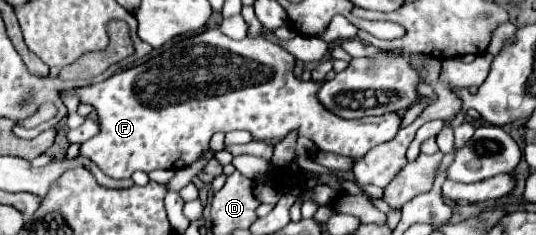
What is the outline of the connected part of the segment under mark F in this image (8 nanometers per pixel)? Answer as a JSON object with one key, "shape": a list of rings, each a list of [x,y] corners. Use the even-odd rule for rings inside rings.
{"shape":[[[207,29],[203,33],[185,37],[173,43],[163,53],[151,57],[149,61],[119,71],[97,85],[87,85],[70,89],[81,103],[89,103],[95,107],[99,115],[99,133],[85,141],[79,149],[79,155],[97,163],[97,167],[115,179],[127,179],[135,171],[153,171],[153,169],[181,169],[209,147],[209,139],[213,133],[237,131],[245,129],[257,141],[281,141],[291,131],[297,131],[299,137],[307,137],[315,143],[319,151],[351,157],[353,163],[365,157],[365,153],[385,141],[391,141],[401,127],[401,117],[395,112],[381,116],[368,116],[361,119],[341,119],[323,109],[319,99],[315,97],[321,89],[323,81],[299,81],[293,75],[293,57],[281,49],[279,45],[257,37],[245,37],[241,41],[227,39],[221,29]],[[265,65],[271,65],[271,77],[265,81]]]}

